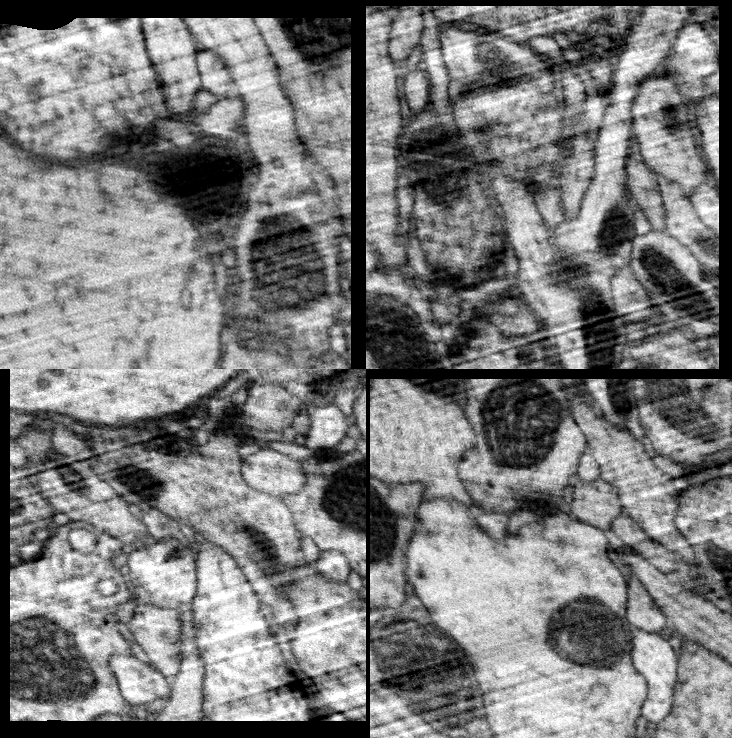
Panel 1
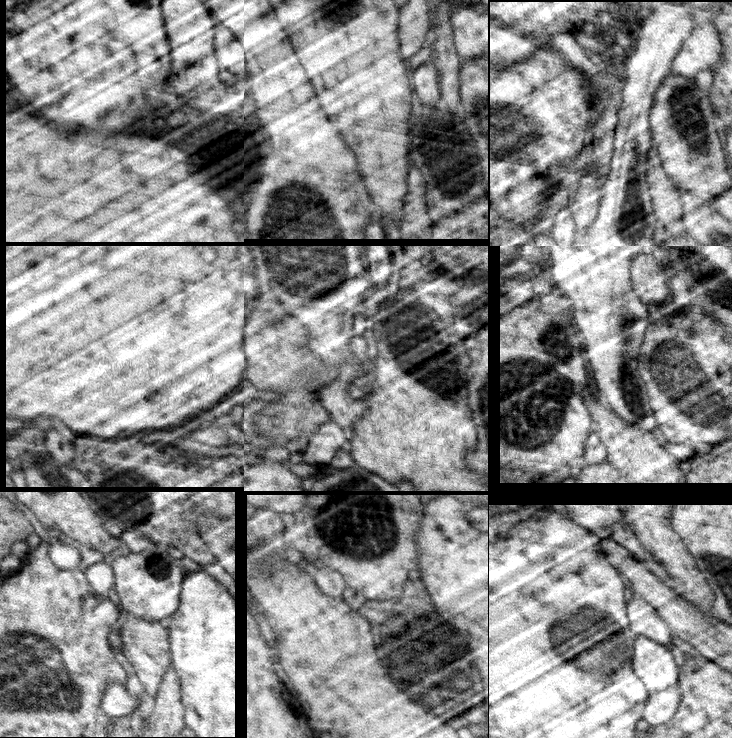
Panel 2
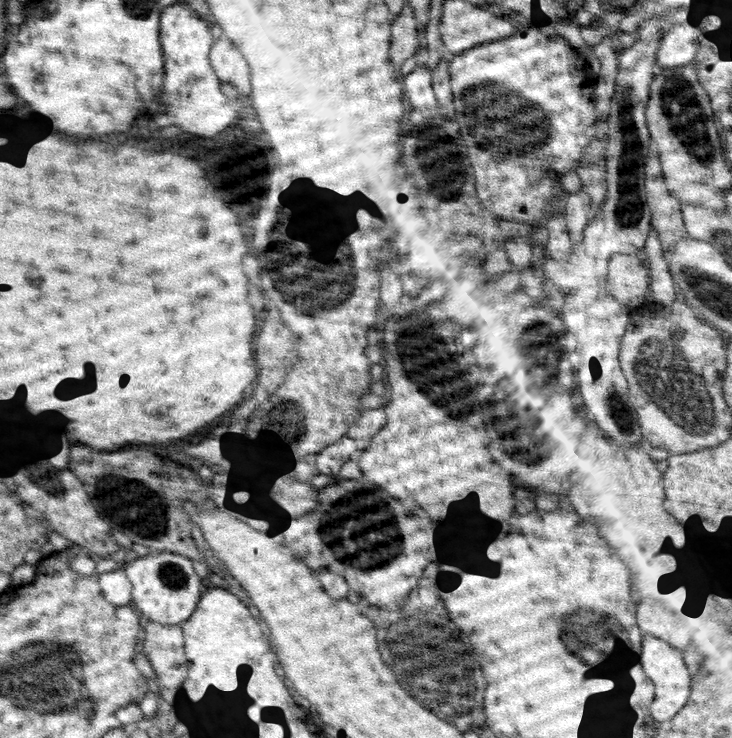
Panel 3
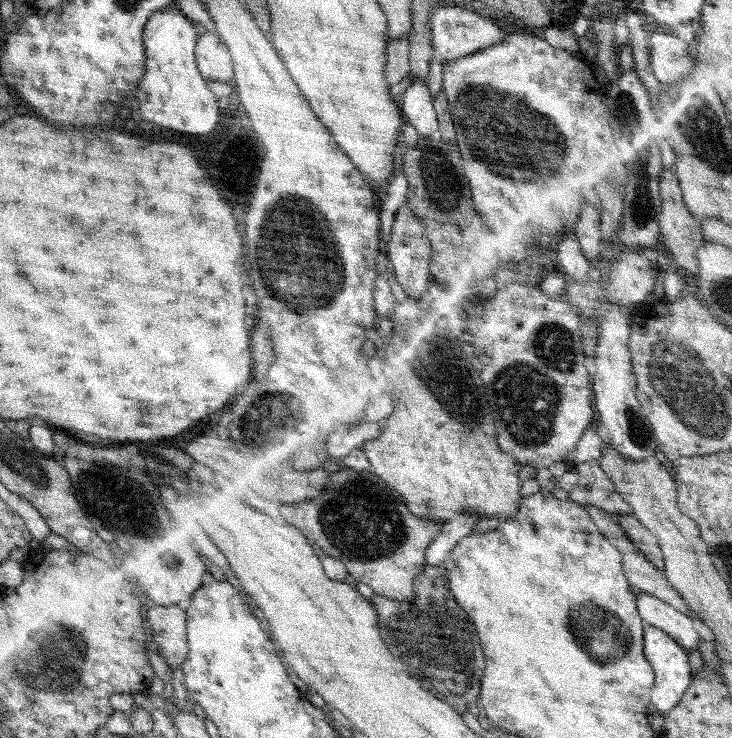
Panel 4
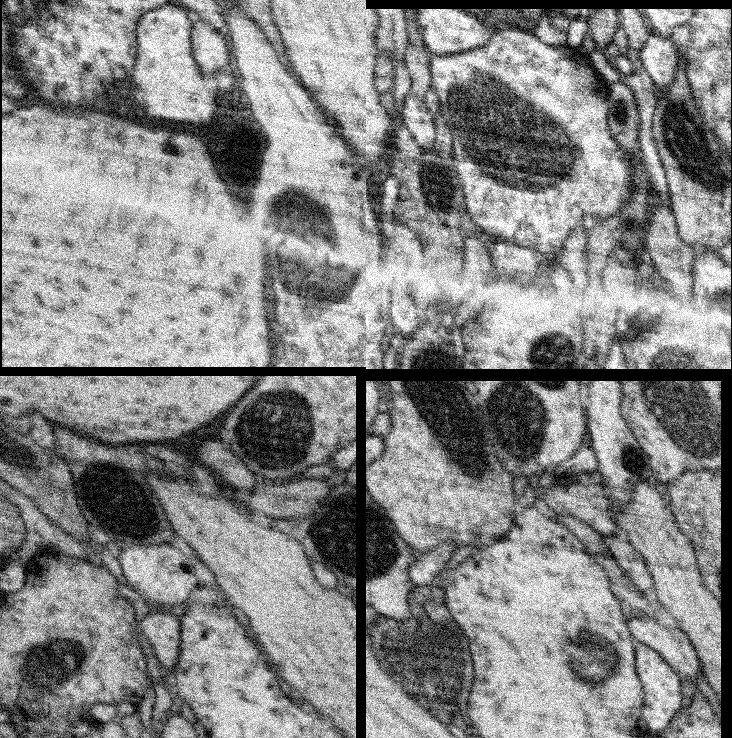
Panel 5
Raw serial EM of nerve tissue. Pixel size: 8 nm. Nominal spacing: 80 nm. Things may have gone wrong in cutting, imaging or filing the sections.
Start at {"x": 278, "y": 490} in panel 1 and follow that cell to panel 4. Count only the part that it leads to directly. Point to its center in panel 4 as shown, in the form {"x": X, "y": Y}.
{"x": 284, "y": 485}

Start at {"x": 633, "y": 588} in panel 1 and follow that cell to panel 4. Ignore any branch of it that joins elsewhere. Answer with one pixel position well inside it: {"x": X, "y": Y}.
{"x": 654, "y": 611}

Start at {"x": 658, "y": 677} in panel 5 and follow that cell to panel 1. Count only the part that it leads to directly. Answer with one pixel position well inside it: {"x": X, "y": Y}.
{"x": 656, "y": 659}

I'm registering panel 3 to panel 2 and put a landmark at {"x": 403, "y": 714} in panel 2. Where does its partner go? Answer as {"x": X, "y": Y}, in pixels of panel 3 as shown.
{"x": 406, "y": 720}

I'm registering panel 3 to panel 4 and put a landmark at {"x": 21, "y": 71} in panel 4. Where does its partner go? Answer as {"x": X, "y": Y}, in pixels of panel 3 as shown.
{"x": 33, "y": 74}

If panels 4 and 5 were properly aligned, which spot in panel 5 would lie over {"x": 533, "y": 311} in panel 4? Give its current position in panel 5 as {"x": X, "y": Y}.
{"x": 533, "y": 324}

